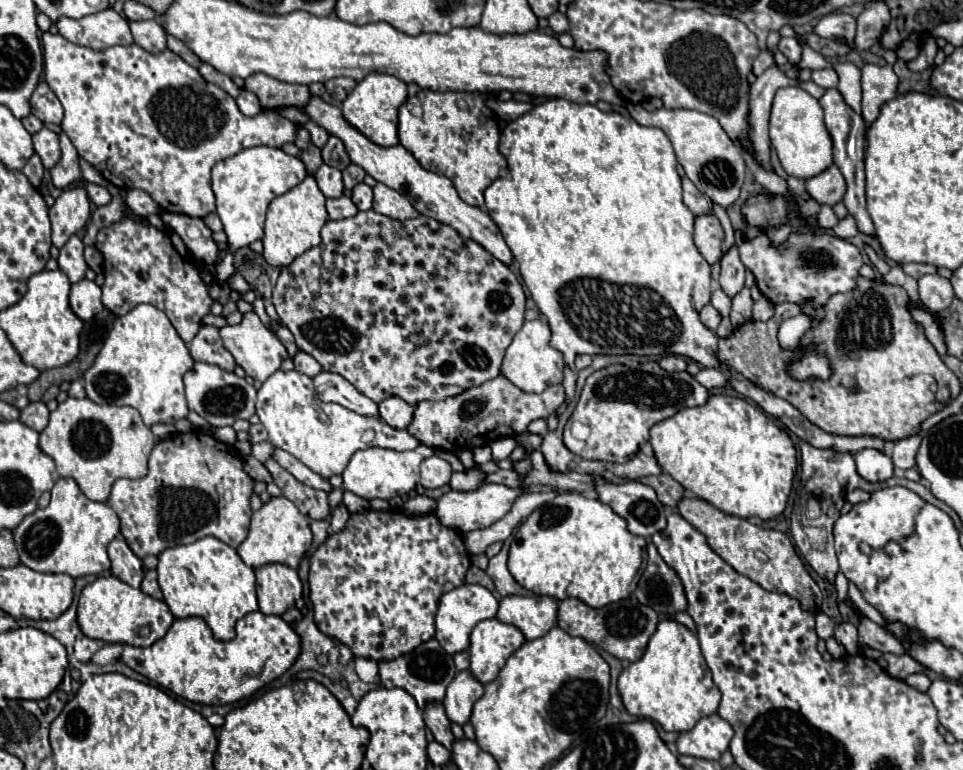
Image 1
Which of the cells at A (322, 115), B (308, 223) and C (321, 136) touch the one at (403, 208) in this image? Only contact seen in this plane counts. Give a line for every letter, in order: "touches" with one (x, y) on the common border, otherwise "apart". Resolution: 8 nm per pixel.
A: touches (400, 194)
B: apart
C: apart

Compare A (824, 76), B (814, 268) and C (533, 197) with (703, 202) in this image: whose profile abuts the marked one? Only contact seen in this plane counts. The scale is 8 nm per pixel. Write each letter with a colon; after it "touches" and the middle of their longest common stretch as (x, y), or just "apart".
A: apart
B: apart
C: touches (684, 202)

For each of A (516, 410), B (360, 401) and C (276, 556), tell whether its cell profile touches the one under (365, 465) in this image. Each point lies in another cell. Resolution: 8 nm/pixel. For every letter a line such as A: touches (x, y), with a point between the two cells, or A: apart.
A: touches (428, 446)
B: apart
C: apart

